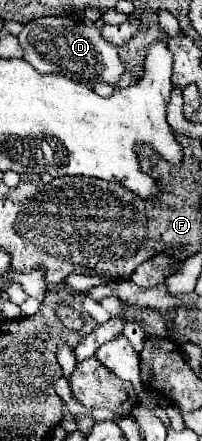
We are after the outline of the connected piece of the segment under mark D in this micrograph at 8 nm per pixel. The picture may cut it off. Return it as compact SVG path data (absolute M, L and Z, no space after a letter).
M70 16L36 18L24 24L22 32L18 34L18 42L24 50L24 60L42 74L64 74L80 84L86 84L88 88L94 88L96 84L116 86L122 80L124 66L118 50L102 38L94 24L86 24L86 20L76 22Z

